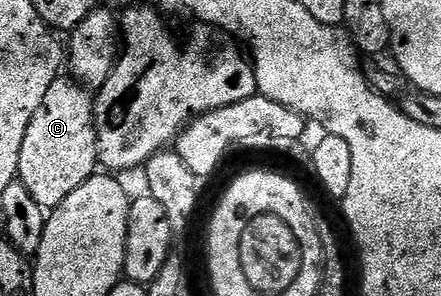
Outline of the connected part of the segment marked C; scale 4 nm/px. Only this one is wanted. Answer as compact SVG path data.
M64 76L57 77L54 84L46 92L38 112L34 112L34 120L30 128L26 128L26 140L22 140L22 152L18 160L20 169L18 180L26 184L26 192L38 200L38 204L44 207L45 211L51 212L74 192L86 180L90 180L98 170L98 159L96 156L96 103L93 95L79 81L67 82Z

